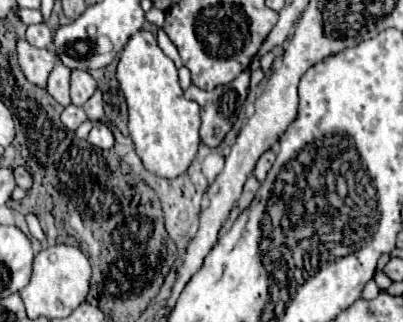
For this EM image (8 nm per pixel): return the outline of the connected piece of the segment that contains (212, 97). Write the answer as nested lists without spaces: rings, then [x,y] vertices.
[[[244,70],[238,78],[234,78],[226,86],[218,86],[210,92],[200,90],[198,86],[190,86],[186,90],[186,98],[200,104],[200,138],[206,146],[218,146],[242,110],[242,104],[248,94],[250,70]]]

